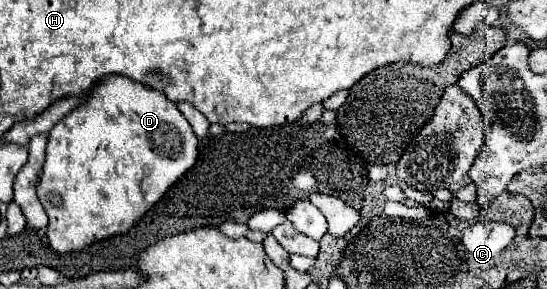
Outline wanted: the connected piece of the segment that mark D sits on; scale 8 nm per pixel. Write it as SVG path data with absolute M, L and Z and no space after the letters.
M102 77L102 81L86 93L86 99L48 133L46 163L38 185L38 199L50 217L46 229L48 245L58 253L68 253L80 251L94 241L126 233L164 197L168 187L174 185L196 159L198 137L172 101L128 77Z

